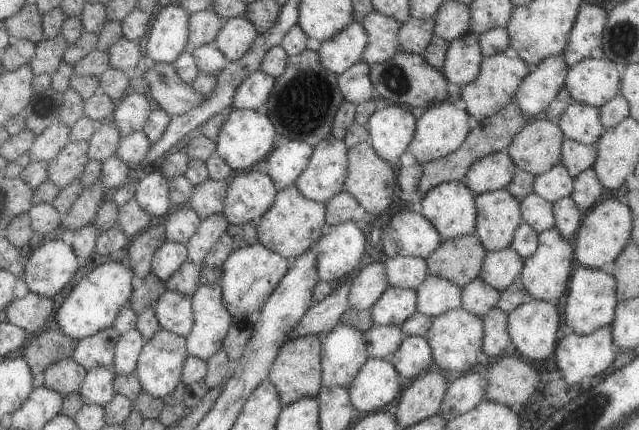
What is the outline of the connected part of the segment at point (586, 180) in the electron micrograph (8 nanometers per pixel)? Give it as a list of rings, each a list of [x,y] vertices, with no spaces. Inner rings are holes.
[[[590,168],[572,178],[570,199],[574,201],[576,209],[583,214],[601,199],[603,191],[602,185],[598,183],[594,171]]]

